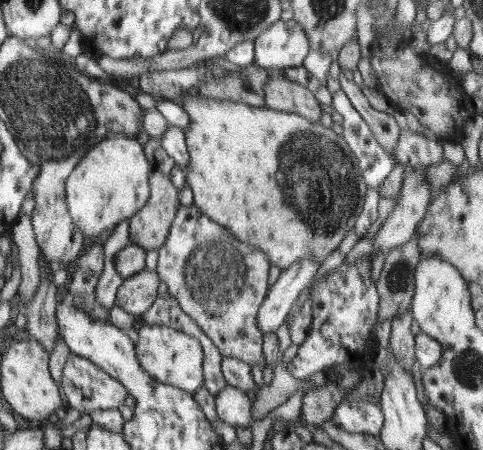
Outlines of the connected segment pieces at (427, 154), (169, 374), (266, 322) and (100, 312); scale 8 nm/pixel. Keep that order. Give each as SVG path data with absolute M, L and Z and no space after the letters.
M401 130L398 143L394 145L394 158L411 169L420 165L442 163L444 150L440 140L432 140L422 132Z
M144 323L132 333L136 344L136 358L152 378L180 387L189 393L202 386L202 343L194 335L172 327Z
M305 257L300 262L294 262L290 268L281 270L271 292L268 293L267 300L260 305L260 332L276 332L282 326L300 291L312 284L319 266L315 259Z
M103 244L90 245L76 263L77 269L70 275L71 283L68 288L73 296L74 305L78 309L84 309L92 318L109 321L110 310L98 304L96 294L94 294L96 283L104 268Z

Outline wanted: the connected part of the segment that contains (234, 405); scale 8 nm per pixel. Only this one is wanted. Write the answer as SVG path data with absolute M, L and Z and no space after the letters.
M227 385L215 396L218 418L228 422L232 428L244 428L251 424L252 402L242 390L236 386Z

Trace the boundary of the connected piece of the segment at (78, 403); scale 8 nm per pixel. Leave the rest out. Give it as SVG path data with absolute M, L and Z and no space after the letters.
M70 354L64 364L60 384L69 406L81 413L118 408L128 396L119 380L76 354Z

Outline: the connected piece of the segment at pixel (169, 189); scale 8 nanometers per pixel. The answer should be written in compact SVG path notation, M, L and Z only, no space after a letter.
M156 171L151 176L151 198L130 217L129 242L146 252L160 249L171 232L178 211L178 190L168 175Z

